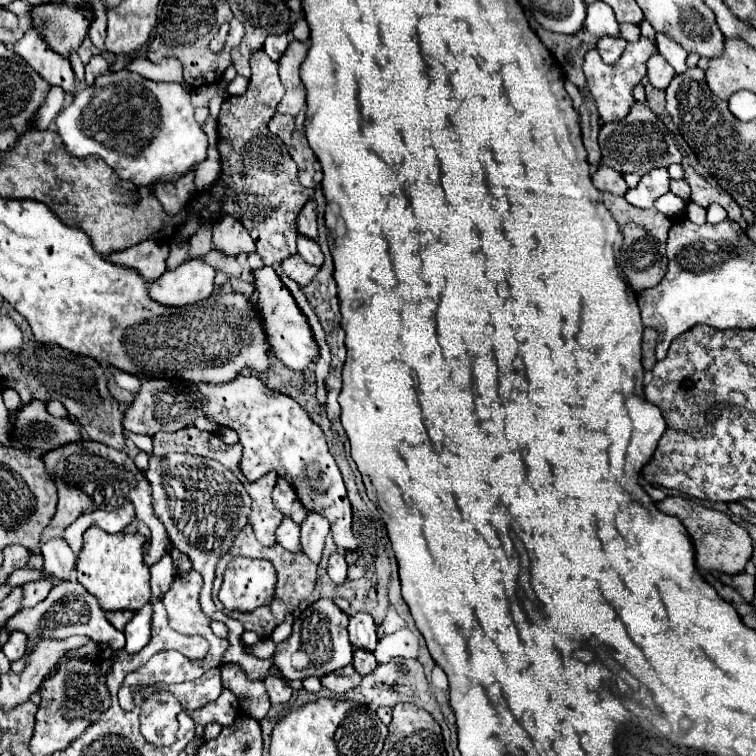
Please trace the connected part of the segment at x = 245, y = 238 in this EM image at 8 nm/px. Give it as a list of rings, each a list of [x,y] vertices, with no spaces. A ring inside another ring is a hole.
[[[224,216],[214,224],[214,246],[228,256],[254,252],[254,240],[250,238],[248,230],[232,216]]]

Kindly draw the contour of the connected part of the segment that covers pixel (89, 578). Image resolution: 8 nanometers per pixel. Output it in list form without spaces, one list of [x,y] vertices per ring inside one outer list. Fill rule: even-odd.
[[[88,528],[78,554],[78,582],[98,598],[104,612],[140,610],[150,600],[150,570],[142,562],[142,534],[108,534],[102,528]]]

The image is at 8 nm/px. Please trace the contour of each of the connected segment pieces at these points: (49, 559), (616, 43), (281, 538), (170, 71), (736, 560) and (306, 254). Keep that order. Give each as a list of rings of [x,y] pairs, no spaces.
[[[62,538],[48,540],[42,548],[40,554],[44,558],[44,572],[52,576],[56,582],[66,582],[70,580],[70,574],[76,566],[76,556]]]
[[[604,36],[596,44],[596,50],[600,52],[600,56],[602,56],[602,60],[606,64],[616,64],[616,60],[622,56],[624,48],[626,48],[624,38],[608,38],[608,36]]]
[[[284,518],[280,522],[280,528],[276,530],[276,540],[290,552],[300,552],[300,524],[292,522],[290,518]]]
[[[138,58],[138,60],[128,64],[128,70],[138,72],[138,74],[142,74],[146,78],[156,80],[156,82],[182,82],[184,84],[182,64],[178,60],[174,60],[174,58],[164,58],[158,64],[152,64],[150,60]]]
[[[668,496],[656,502],[656,508],[668,516],[678,518],[684,524],[684,528],[688,530],[694,542],[698,570],[716,570],[716,572],[726,572],[726,574],[744,572],[744,566],[752,556],[752,540],[748,532],[744,532],[742,526],[734,524],[726,514],[700,506],[698,502],[690,498],[682,498],[682,496]]]
[[[298,236],[298,254],[300,254],[308,264],[312,264],[312,266],[316,266],[316,268],[320,268],[322,262],[324,262],[324,256],[322,256],[322,252],[320,252],[320,246],[318,246],[314,240],[304,238],[304,236]]]

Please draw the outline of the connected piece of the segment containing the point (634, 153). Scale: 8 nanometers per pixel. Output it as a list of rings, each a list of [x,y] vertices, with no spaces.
[[[634,102],[624,120],[604,124],[600,128],[598,142],[602,148],[602,162],[620,174],[636,172],[638,176],[644,176],[652,168],[668,168],[670,164],[678,164],[682,160],[676,144],[668,140],[666,126],[644,102]]]

